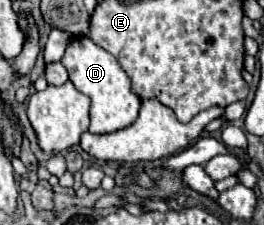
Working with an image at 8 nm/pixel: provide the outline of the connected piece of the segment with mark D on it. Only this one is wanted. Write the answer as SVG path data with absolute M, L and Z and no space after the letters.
M76 37L62 57L70 81L78 91L90 97L90 133L114 133L136 121L140 111L140 97L132 91L130 79L120 67L118 59L106 49L98 47L90 37Z

